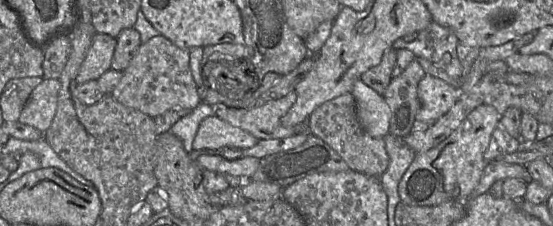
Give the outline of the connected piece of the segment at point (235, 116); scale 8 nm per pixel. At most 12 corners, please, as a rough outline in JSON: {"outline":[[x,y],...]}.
{"outline":[[296,92],[259,107],[215,106],[215,116],[259,140],[286,138],[283,126]]}

